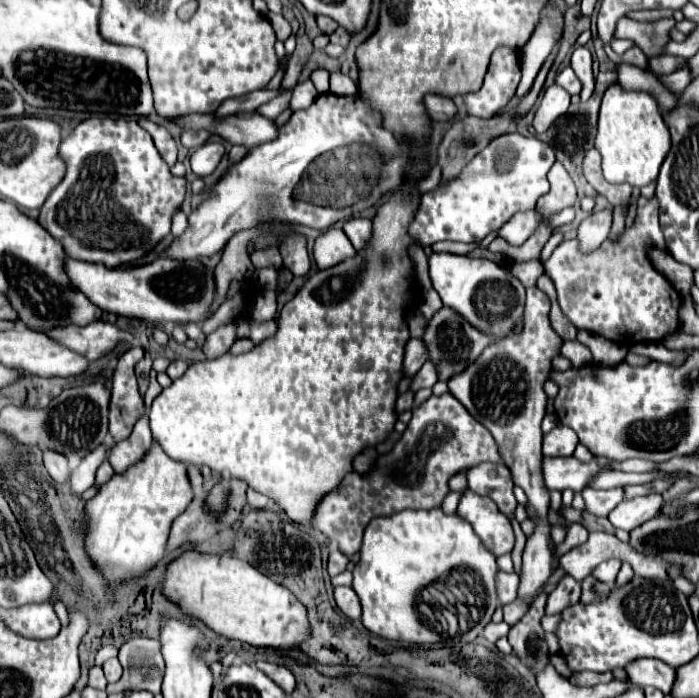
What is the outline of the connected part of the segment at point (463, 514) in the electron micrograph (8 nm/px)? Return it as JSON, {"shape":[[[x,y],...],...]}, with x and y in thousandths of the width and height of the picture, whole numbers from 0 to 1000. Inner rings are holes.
{"shape":[[[668,702],[660,708],[651,736],[677,754],[680,765],[688,771],[691,782],[702,794],[717,797],[734,788],[734,758],[727,755],[727,744],[718,744],[718,735],[714,735],[714,728],[705,716]]]}

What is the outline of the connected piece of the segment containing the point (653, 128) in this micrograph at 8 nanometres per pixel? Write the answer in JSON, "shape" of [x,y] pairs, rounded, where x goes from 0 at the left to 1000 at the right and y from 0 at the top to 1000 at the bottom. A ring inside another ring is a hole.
{"shape":[[[883,117],[874,120],[860,143],[851,212],[863,223],[866,258],[877,264],[900,261],[908,269],[934,261],[960,212],[957,183],[940,152],[940,143],[926,132],[897,132]]]}

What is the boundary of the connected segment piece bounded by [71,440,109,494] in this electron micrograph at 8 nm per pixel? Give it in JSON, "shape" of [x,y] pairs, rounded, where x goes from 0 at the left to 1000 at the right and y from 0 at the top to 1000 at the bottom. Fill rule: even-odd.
{"shape":[[[156,630],[147,633],[144,639],[139,639],[133,648],[127,648],[119,656],[119,662],[113,665],[113,670],[107,670],[102,676],[102,699],[107,708],[116,708],[136,691],[136,673],[153,656],[153,642],[156,642]]]}

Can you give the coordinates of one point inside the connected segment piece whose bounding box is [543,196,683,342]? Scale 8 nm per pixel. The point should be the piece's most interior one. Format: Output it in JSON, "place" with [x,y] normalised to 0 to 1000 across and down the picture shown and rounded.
{"place":[878,417]}

